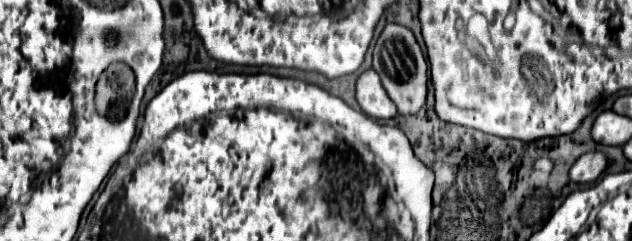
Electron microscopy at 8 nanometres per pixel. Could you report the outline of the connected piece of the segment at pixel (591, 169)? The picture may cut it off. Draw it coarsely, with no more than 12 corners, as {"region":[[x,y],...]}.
{"region":[[588,152],[570,168],[570,180],[594,182],[606,170],[602,152]]}

